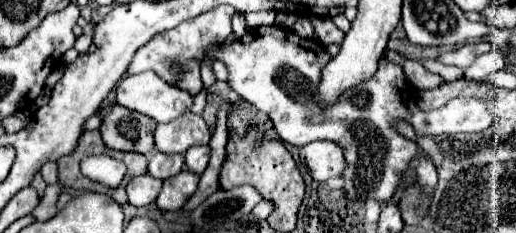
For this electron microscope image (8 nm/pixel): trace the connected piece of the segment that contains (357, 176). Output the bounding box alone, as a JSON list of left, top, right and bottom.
[207,26,491,202]

